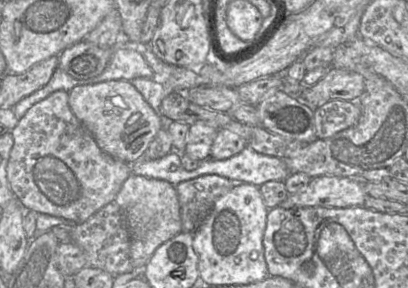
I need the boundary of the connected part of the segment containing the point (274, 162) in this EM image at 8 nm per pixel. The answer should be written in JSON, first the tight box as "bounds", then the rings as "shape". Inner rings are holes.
{"bounds":[196,146,291,187],"shape":[[[246,146],[240,153],[224,160],[200,161],[196,178],[206,174],[225,177],[235,183],[260,187],[268,181],[285,181],[291,174],[284,159],[256,152]]]}

